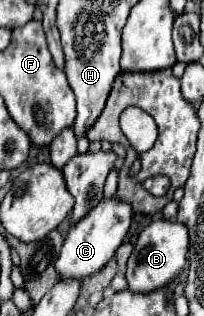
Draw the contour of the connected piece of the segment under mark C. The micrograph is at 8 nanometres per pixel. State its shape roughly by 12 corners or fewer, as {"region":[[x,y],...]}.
{"region":[[103,200],[69,230],[55,270],[85,280],[123,244],[133,210]]}

